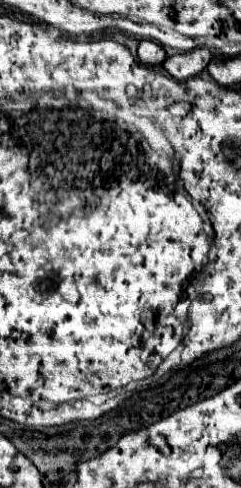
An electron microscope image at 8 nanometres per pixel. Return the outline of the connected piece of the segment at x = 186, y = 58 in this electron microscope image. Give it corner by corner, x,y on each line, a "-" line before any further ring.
198,47
192,49
188,53
176,53
172,57
166,57
166,61
162,63
162,67
178,81
190,79
194,75
198,75
202,69
206,69
206,65
210,63
210,51
206,47

